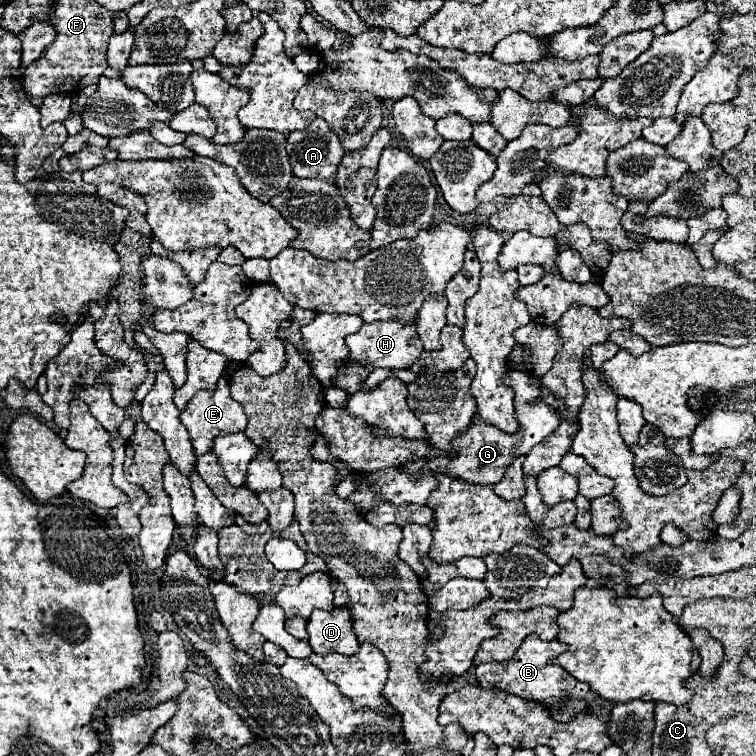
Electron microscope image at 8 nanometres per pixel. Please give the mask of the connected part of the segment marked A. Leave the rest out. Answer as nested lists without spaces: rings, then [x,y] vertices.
[[[314,119],[306,129],[292,131],[286,145],[292,173],[296,177],[336,181],[336,169],[344,157],[338,137],[322,119]]]

